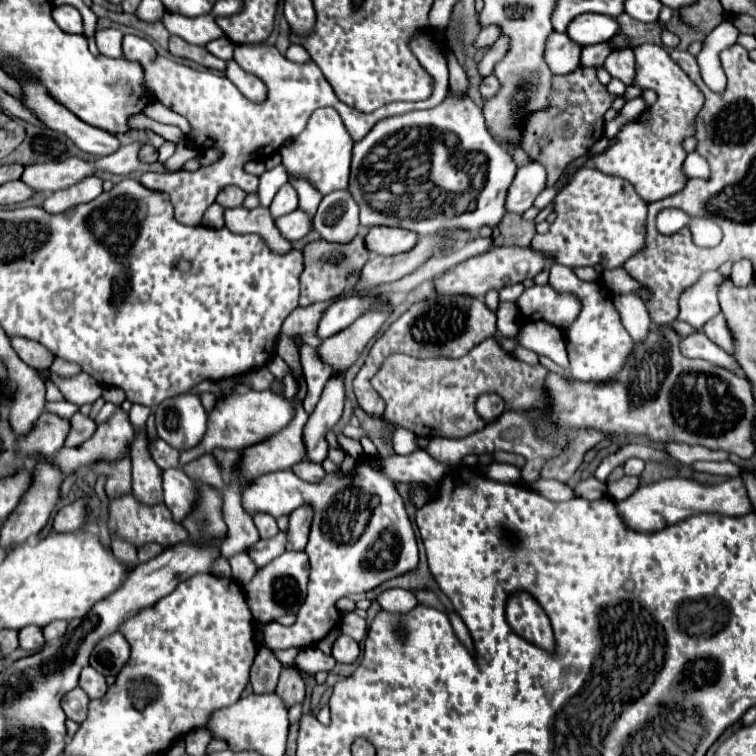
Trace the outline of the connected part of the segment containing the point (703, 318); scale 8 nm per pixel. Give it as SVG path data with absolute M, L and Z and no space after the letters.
M707 272L697 284L687 288L679 298L679 320L701 330L705 322L721 312L717 300L717 284L723 280L719 272Z

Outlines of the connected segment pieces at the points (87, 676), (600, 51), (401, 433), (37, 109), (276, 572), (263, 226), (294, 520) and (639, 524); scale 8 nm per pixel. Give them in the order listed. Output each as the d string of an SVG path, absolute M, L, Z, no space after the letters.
M85 666L79 676L79 686L87 692L89 698L101 698L107 692L105 678L91 666Z
M601 42L601 44L595 44L595 46L585 46L583 52L581 52L581 68L583 66L601 66L605 62L605 58L611 54L611 46Z
M400 426L393 428L392 444L396 454L408 455L417 450L413 432L409 432L407 428L403 430L403 427Z
M27 84L23 86L23 92L25 92L23 104L31 108L47 128L69 136L83 152L89 152L95 156L109 156L121 148L121 142L117 140L117 136L113 136L111 132L105 132L103 128L93 128L91 124L85 124L65 106L55 102L43 86Z
M283 552L267 566L259 568L251 582L243 586L249 610L253 612L255 620L267 624L285 614L297 614L299 606L307 596L307 580L309 580L309 556L305 552Z
M245 206L225 210L225 226L231 232L237 232L237 234L257 234L257 236L261 236L265 240L265 244L277 254L285 254L293 248L279 234L275 220L271 218L269 210L263 208L263 206L257 206L253 210L249 210Z
M303 504L301 508L291 512L287 550L303 550L305 548L309 528L311 528L311 520L313 520L313 508L309 508L309 504L307 506Z
M741 476L729 478L717 486L701 486L695 480L659 480L655 484L639 486L629 498L617 502L617 514L621 516L623 524L635 532L659 532L661 528L675 524L677 520L683 520L685 516L697 514L697 512L721 512L727 516L741 516L747 512L753 512L753 506L749 502L745 484Z

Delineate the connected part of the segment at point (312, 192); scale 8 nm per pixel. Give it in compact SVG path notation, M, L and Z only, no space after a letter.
M303 178L301 180L293 180L291 184L293 184L293 188L299 194L299 206L301 206L301 210L307 212L309 220L313 220L313 212L317 212L317 206L321 202L321 194L307 180L303 180Z

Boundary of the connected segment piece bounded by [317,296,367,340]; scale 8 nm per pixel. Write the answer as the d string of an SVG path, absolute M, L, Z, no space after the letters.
M343 298L343 300L337 300L335 304L329 306L329 310L323 314L321 322L319 322L319 328L317 328L317 336L321 340L333 336L335 332L347 328L349 324L353 324L359 314L367 308L367 298Z

